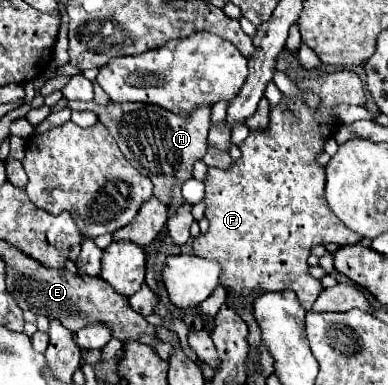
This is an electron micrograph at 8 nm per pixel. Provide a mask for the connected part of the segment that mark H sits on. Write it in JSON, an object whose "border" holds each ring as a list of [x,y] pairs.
{"border":[[[69,102],[69,110],[91,110],[97,114],[103,126],[111,132],[115,142],[119,144],[123,156],[135,166],[143,176],[153,182],[153,196],[159,198],[169,208],[179,208],[183,204],[181,186],[193,178],[193,164],[203,160],[207,152],[207,132],[209,132],[209,116],[211,106],[199,106],[195,112],[181,116],[159,106],[151,104],[115,104],[99,106],[91,102]]]}

